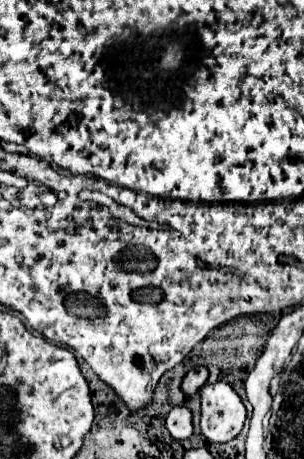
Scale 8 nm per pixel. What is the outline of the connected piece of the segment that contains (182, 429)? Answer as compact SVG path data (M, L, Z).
M175 406L167 416L167 430L173 438L183 440L191 438L193 424L191 424L191 410L187 406Z

